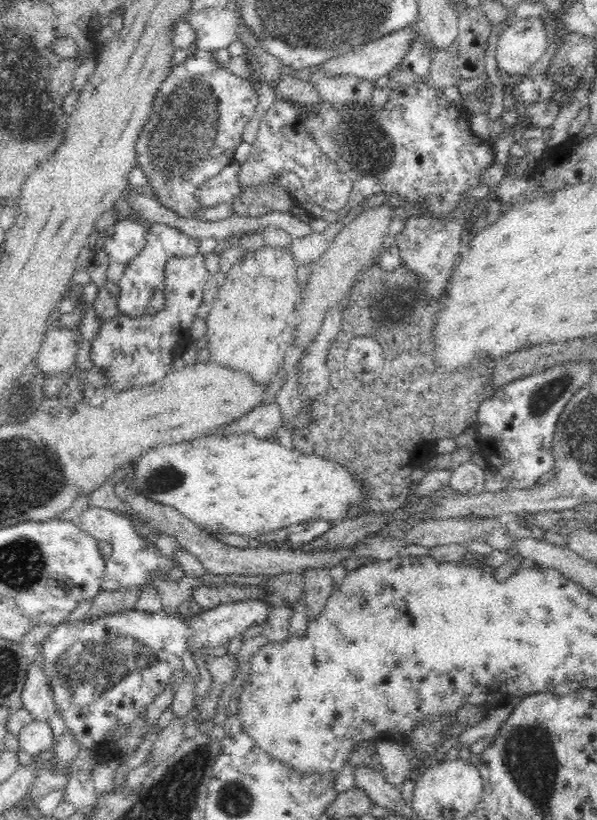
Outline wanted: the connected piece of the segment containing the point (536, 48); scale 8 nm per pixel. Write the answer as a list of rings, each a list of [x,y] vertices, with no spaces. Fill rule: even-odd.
[[[546,17],[512,20],[497,40],[497,66],[506,75],[527,74],[549,45]]]

